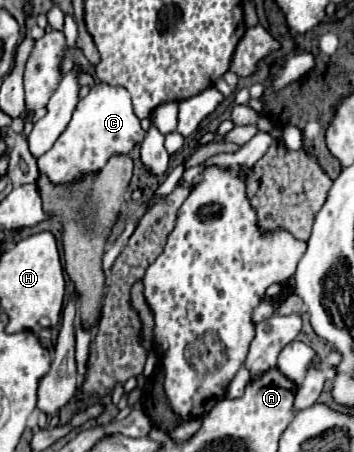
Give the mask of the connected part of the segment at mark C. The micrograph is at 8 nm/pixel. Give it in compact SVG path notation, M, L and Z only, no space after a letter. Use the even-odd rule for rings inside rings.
M98 82L90 88L88 96L82 98L74 110L74 116L56 144L38 158L38 168L54 184L78 180L82 174L98 172L106 160L114 154L128 154L144 138L140 120L132 112L132 98L126 88Z

